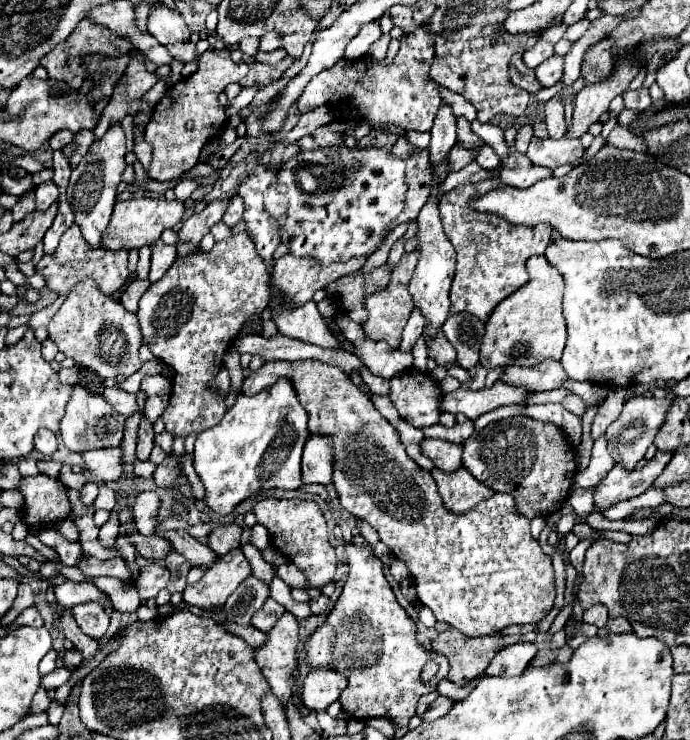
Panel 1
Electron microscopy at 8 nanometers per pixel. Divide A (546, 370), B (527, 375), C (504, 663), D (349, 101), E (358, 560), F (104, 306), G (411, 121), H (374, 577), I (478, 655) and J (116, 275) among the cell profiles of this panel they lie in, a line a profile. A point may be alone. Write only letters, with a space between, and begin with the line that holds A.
A B
C
D G
E H
F
I
J

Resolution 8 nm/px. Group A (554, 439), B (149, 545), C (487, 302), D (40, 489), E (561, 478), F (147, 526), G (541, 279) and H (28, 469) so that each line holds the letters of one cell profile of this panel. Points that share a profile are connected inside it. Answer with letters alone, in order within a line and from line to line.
A E
B
C
D
F
G
H

